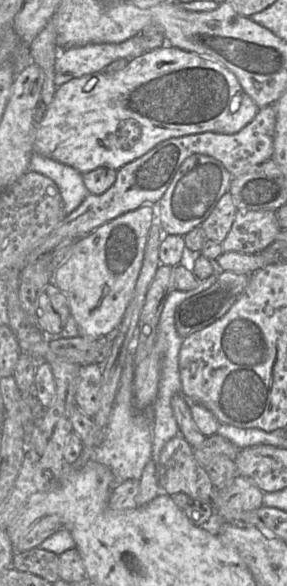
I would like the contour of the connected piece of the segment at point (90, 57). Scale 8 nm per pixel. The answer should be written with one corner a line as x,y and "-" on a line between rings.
140,34
118,44
87,44
58,51
54,83
59,87
73,78
100,72
117,59
129,61
145,52

